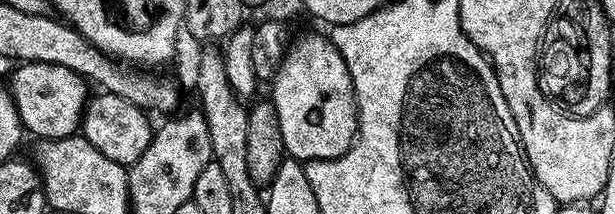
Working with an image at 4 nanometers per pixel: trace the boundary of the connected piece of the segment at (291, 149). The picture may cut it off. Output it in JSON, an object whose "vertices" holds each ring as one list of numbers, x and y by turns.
{"vertices":[[312,33,295,41,287,46,284,60,270,81,270,99,282,127,284,152,302,163,333,161,356,140,356,102,350,71,327,36]]}

